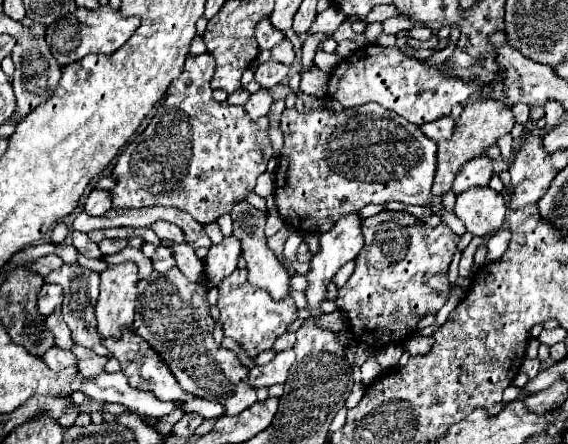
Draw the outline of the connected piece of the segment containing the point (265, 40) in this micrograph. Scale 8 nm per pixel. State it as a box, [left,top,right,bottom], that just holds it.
[255,19,285,49]

